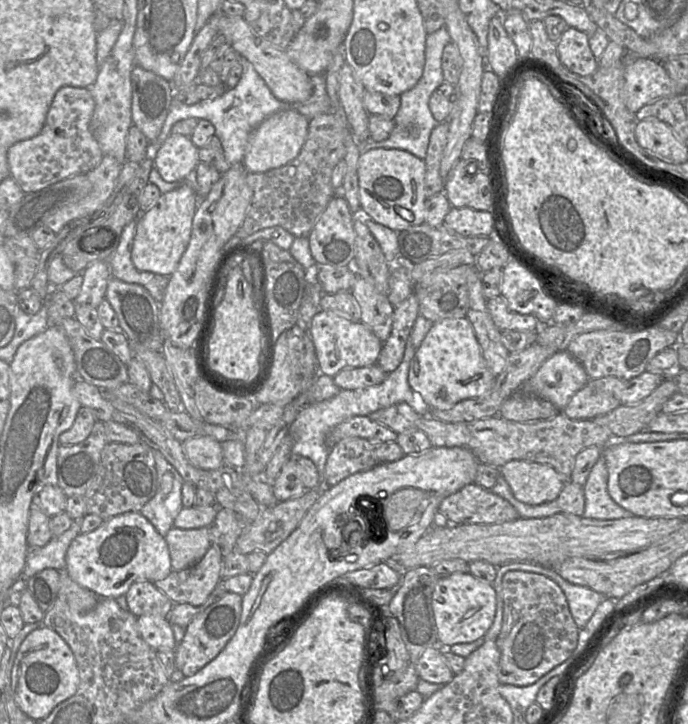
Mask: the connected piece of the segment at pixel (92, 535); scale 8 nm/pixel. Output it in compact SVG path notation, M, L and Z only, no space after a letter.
M131 511L105 519L96 530L79 534L66 552L64 570L80 586L100 598L125 596L135 582L155 582L166 578L172 571L167 542L140 512Z

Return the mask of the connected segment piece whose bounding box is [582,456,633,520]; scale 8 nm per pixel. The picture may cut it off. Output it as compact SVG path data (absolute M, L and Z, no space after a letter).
M601 458L592 468L583 485L585 508L582 516L599 520L613 520L632 517L633 514L618 505L609 495L607 489L608 470Z

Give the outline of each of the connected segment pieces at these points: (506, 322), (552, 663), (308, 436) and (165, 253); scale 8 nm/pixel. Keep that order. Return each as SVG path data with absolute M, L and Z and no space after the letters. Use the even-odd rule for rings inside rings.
M502 295L488 299L487 309L493 322L501 331L538 331L542 327L542 323L535 316L520 314L509 309L507 300Z
M509 571L501 585L503 621L495 641L500 650L499 682L532 685L572 656L580 628L570 613L565 594L552 579L536 573Z
M419 345L406 346L402 362L395 370L388 373L382 383L360 389L340 390L332 398L304 407L288 426L288 432L292 439L291 455L292 457L306 457L314 462L320 474L320 486L318 487L326 487L323 483L323 472L332 447L327 443L327 437L335 426L352 417L368 416L372 412L400 402L408 403L416 413L420 414L426 413L427 409L433 409L423 401L419 393L411 389L408 383L409 365L417 346Z
M184 181L175 189L162 193L154 205L134 220L136 230L132 242L131 260L138 270L163 276L169 276L174 272L186 249L198 203L199 198L194 189Z

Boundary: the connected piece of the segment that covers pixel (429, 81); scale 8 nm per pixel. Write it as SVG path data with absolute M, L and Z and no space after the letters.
M445 26L428 34L425 47L425 65L421 78L411 89L400 95L401 103L393 117L394 128L387 139L359 144L360 154L374 148L405 150L418 158L424 159L433 128L439 123L431 113L429 100L433 92L445 82L442 71L442 53L444 47L451 43L451 37Z

